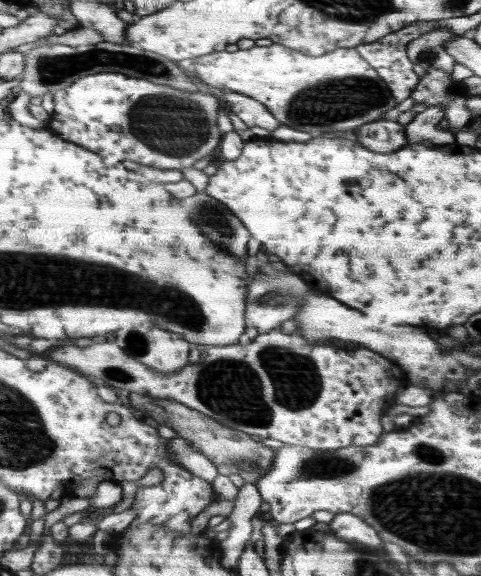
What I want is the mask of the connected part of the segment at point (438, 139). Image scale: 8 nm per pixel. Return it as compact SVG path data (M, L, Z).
M444 104L427 107L423 112L417 113L413 120L405 126L407 142L431 141L435 145L447 145L455 142L455 134L451 131L438 130L437 124L443 120Z

